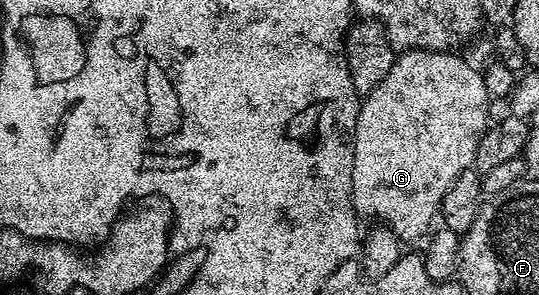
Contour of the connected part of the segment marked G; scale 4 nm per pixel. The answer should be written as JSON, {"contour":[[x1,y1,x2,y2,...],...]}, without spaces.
{"contour":[[445,50,399,53,392,68,388,68,388,76,361,99,358,108,350,193,354,208,363,219,379,218,378,222,399,240,418,238,435,225,433,222,439,217,444,196,455,180,474,166,476,148,492,122,492,97,485,87,483,71,469,66,460,55]]}

